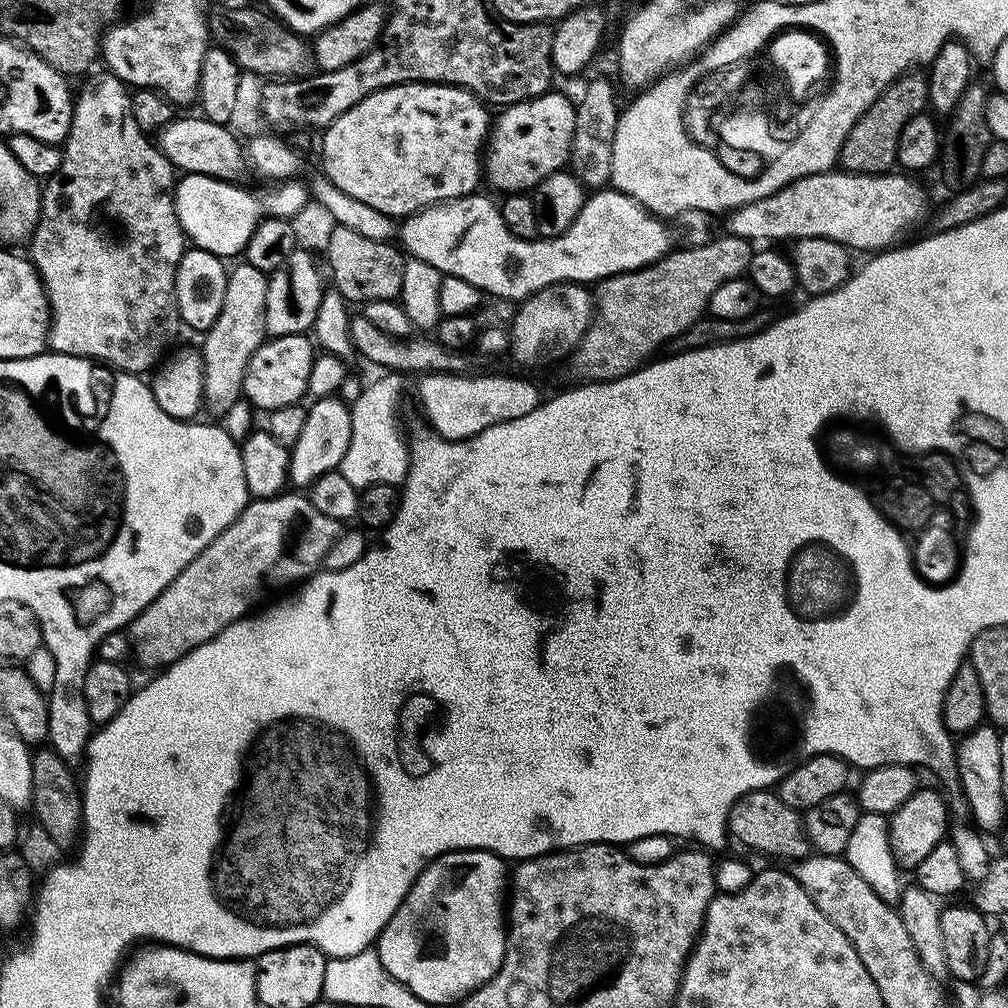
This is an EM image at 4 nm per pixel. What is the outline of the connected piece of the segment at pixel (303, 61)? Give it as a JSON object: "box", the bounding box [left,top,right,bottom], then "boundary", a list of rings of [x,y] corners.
{"box":[208,8,314,78],"boundary":[[[220,8],[213,11],[208,18],[211,35],[220,39],[217,40],[219,47],[225,48],[245,73],[268,76],[264,78],[307,77],[313,71],[314,57],[305,37],[293,32],[271,11],[261,8]]]}

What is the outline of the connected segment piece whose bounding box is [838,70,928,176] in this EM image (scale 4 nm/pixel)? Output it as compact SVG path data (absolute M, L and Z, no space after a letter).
M912 70L898 77L883 94L854 122L850 134L846 134L846 142L842 142L842 150L838 161L839 167L846 172L861 172L876 175L887 172L896 164L898 150L898 134L902 134L902 126L910 122L912 116L919 116L928 108L928 81L919 71Z

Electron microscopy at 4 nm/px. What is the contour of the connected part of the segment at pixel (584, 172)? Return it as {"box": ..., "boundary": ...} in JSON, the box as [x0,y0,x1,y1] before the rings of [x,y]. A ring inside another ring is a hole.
{"box":[570,76,621,190],"boundary":[[[596,76],[585,86],[580,100],[575,101],[576,117],[574,118],[570,171],[584,183],[585,189],[588,190],[599,190],[612,179],[614,134],[621,114],[621,109],[616,108],[617,85],[613,84],[604,76]]]}

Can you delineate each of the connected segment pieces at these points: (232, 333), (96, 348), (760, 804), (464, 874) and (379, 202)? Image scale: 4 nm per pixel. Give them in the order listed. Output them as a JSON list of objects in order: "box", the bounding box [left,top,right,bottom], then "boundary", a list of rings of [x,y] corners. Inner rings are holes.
[{"box":[203,262,269,416],"boundary":[[[247,262],[231,265],[226,278],[226,298],[222,298],[222,310],[214,318],[214,326],[203,333],[204,360],[203,407],[216,416],[224,416],[239,400],[244,391],[244,371],[250,358],[268,336],[266,330],[266,290],[269,273],[250,266]]]},{"box":[30,71,186,374],"boundary":[[[93,71],[87,77],[89,80],[85,82],[80,92],[78,90],[75,93],[72,125],[62,145],[59,173],[43,185],[40,198],[40,220],[36,223],[36,229],[30,241],[30,247],[32,247],[30,259],[38,270],[40,281],[44,284],[48,295],[48,311],[52,313],[52,320],[48,323],[48,348],[53,352],[62,353],[63,356],[83,356],[85,360],[103,362],[121,372],[144,374],[147,368],[155,369],[161,363],[162,357],[173,347],[172,339],[175,338],[176,331],[182,328],[180,311],[176,305],[176,271],[178,262],[186,251],[186,237],[176,213],[178,172],[164,157],[159,147],[153,141],[152,144],[148,141],[151,139],[140,129],[138,122],[134,122],[130,114],[132,92],[129,85],[121,82],[110,71],[95,72]]]},{"box":[728,790,809,862],"boundary":[[[761,790],[748,792],[732,803],[728,812],[728,832],[733,841],[745,844],[752,852],[761,852],[764,856],[773,856],[773,861],[795,862],[809,855],[808,835],[804,833],[804,821],[797,809],[786,806],[775,791]]]},{"box":[378,850,506,1006],"boundary":[[[461,850],[446,852],[420,871],[419,878],[380,931],[378,951],[382,966],[429,1006],[452,1004],[469,996],[502,966],[506,939],[506,867],[492,852]]]},{"box":[322,84,490,218],"boundary":[[[399,84],[370,94],[323,129],[322,172],[343,193],[395,218],[407,218],[430,204],[471,196],[482,184],[482,153],[490,135],[489,105],[452,84]]]}]

